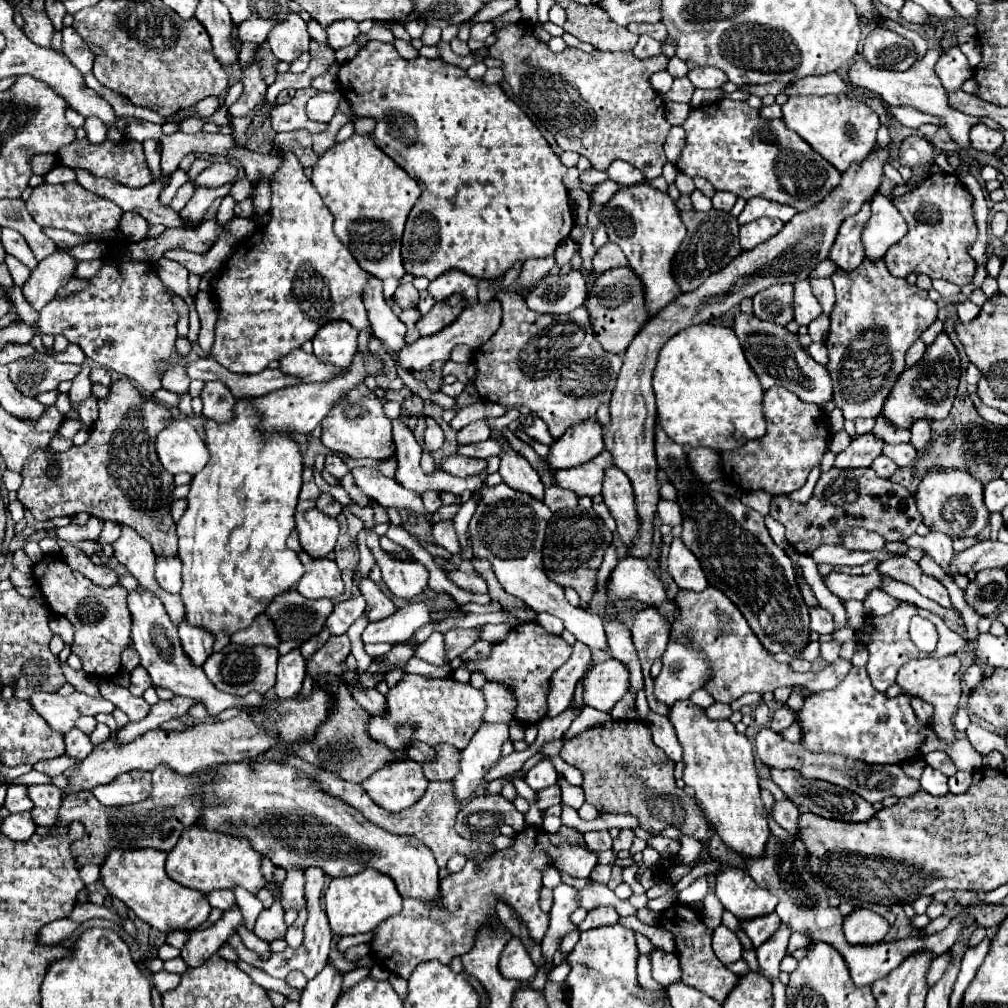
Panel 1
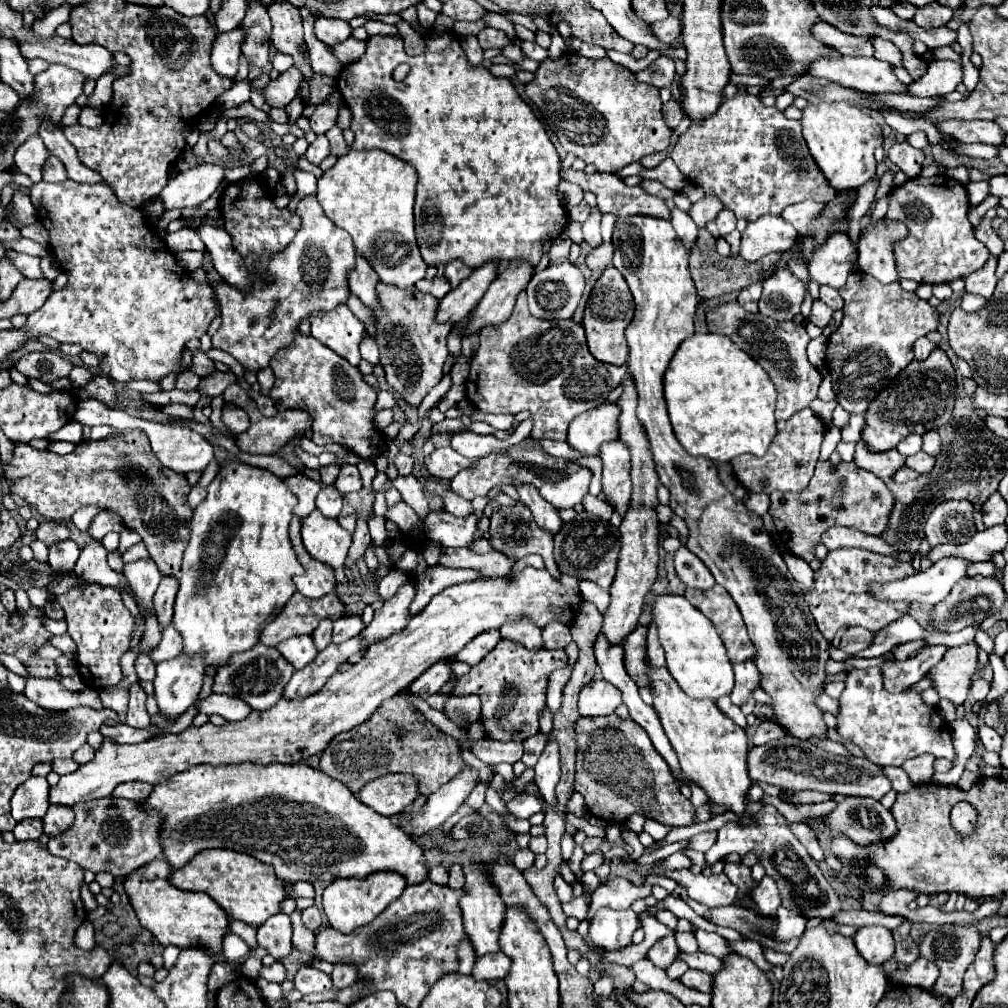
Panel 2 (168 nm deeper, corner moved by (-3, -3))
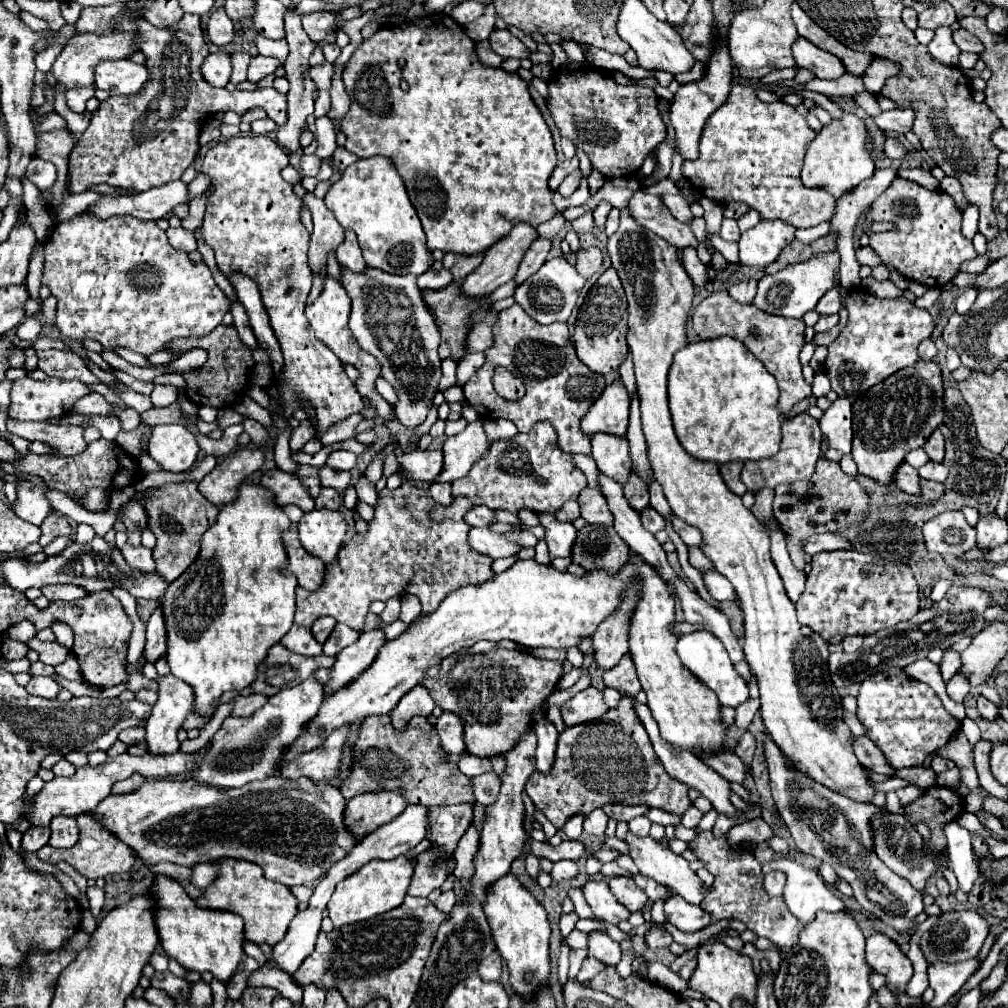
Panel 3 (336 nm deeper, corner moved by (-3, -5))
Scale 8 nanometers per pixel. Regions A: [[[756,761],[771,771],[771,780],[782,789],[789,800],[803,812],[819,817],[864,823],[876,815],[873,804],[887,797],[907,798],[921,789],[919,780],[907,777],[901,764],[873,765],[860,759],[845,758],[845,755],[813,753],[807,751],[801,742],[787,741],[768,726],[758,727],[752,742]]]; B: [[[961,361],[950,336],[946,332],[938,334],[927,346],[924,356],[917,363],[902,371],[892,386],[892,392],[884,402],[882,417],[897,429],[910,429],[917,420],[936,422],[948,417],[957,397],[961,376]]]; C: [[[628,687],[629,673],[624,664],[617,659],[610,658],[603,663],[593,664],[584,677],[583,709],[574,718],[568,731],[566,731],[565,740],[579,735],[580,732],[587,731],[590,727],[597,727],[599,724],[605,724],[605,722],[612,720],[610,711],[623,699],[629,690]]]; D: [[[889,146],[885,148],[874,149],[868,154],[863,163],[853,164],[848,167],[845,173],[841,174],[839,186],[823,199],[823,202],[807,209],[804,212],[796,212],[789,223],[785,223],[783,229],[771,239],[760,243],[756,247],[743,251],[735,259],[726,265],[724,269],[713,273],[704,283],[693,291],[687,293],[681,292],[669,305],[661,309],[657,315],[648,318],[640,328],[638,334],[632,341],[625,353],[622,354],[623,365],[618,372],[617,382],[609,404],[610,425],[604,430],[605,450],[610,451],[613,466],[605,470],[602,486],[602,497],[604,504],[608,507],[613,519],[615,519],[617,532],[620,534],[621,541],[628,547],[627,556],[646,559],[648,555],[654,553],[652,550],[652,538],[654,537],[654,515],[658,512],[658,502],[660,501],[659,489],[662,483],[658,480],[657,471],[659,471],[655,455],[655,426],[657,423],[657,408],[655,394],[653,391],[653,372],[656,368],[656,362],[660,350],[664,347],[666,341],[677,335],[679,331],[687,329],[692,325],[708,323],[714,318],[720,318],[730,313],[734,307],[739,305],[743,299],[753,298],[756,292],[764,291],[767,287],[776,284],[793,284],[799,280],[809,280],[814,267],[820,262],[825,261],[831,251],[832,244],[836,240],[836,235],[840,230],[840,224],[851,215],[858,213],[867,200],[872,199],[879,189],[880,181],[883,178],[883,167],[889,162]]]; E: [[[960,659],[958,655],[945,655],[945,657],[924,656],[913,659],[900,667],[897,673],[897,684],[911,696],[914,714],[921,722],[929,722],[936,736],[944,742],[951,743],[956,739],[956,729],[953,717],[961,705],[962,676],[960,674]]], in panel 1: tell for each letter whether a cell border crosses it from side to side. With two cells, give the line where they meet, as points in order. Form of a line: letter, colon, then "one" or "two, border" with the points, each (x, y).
A: two, border (770, 770), (772, 768), (796, 770), (807, 778), (826, 780), (848, 788), (873, 803)
B: one
C: two, border (583, 706), (592, 706), (609, 714)
D: two, border (613, 466), (622, 471), (631, 485), (635, 513), (638, 516), (636, 536), (629, 548)
E: two, border (911, 697), (917, 696), (922, 698), (933, 706), (930, 722)

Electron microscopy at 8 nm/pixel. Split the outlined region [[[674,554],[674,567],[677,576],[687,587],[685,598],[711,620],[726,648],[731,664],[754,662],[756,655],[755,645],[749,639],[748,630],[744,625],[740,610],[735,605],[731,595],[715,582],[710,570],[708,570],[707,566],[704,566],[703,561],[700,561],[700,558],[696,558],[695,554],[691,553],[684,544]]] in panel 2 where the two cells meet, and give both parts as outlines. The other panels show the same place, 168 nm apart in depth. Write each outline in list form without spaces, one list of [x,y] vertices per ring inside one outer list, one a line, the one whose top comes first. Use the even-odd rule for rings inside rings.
[[[684,544],[674,553],[677,576],[687,588],[709,590],[716,583],[707,566],[696,558]]]
[[[715,583],[713,588],[709,590],[699,590],[687,588],[685,591],[685,598],[688,602],[691,602],[693,606],[698,608],[709,620],[711,620],[713,626],[717,629],[717,634],[721,638],[723,645],[726,648],[729,660],[732,665],[742,662],[754,662],[756,655],[756,648],[753,642],[749,639],[748,630],[744,625],[744,620],[740,613],[739,608],[735,605],[733,598],[723,589],[722,586]]]

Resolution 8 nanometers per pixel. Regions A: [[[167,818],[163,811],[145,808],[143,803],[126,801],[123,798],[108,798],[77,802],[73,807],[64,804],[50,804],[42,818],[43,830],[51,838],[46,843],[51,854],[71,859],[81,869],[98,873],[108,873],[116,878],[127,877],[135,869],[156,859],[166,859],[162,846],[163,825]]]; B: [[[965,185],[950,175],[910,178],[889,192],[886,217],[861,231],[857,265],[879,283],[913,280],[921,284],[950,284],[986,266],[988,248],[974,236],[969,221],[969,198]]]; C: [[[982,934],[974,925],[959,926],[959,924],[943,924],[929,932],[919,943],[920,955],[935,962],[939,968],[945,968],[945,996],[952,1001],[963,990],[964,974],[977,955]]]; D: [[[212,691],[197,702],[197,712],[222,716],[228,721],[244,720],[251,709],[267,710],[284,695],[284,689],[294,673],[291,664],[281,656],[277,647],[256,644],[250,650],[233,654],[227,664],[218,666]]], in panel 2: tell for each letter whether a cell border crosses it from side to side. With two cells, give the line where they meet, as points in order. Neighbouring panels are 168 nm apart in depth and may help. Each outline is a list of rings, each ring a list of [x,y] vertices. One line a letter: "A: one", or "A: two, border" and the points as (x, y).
A: two, border (72, 807), (73, 820), (71, 825), (51, 837)
B: two, border (886, 217), (902, 221), (907, 229), (904, 238), (898, 241), (892, 249), (898, 280)
C: one
D: two, border (213, 692), (226, 693), (238, 697), (252, 708)

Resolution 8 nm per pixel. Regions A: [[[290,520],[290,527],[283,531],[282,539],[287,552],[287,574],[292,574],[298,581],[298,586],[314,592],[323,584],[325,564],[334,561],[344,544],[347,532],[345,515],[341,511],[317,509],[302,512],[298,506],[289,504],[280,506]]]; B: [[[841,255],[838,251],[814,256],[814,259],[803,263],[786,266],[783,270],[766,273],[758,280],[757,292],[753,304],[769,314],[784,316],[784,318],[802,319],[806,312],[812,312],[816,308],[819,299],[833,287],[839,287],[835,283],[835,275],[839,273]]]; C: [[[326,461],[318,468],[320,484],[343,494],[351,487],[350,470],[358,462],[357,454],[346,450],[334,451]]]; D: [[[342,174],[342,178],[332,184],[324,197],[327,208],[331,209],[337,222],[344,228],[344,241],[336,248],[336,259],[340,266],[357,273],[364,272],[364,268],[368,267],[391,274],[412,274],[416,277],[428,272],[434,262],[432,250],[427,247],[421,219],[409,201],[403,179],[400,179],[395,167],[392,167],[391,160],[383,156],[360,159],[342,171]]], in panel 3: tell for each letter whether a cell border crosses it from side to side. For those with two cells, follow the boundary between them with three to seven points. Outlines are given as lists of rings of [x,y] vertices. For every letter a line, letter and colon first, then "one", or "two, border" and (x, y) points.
A: two, border (304, 513), (298, 520), (297, 537), (306, 551), (325, 563)
B: one
C: two, border (326, 462), (335, 469), (349, 471)
D: two, border (344, 230), (350, 229), (354, 233), (362, 258), (368, 266)

